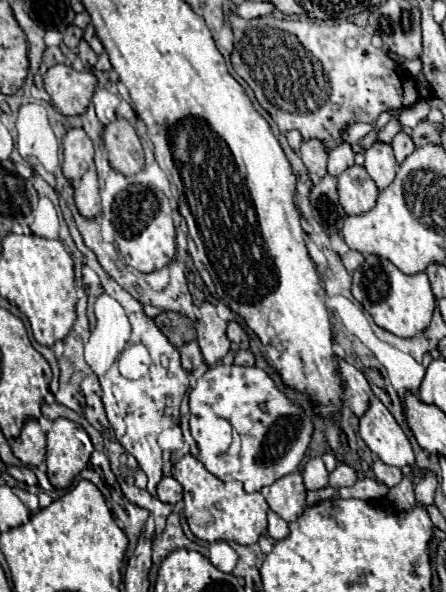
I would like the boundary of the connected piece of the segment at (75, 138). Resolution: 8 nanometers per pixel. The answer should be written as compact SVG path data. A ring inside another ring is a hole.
M71 128L63 140L63 174L75 182L93 164L93 144L83 128Z

